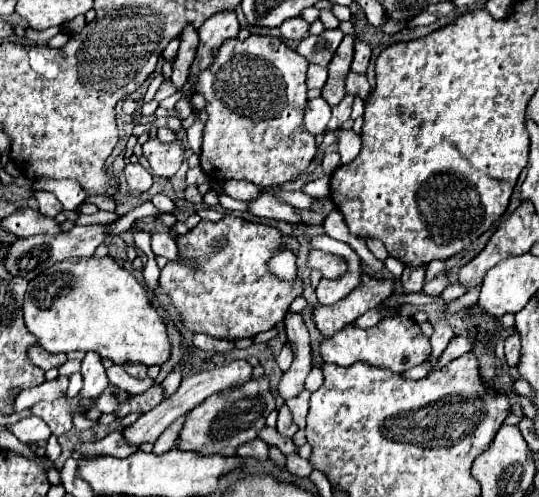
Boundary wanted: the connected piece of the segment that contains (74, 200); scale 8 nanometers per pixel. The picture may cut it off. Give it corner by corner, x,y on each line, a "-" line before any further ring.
38,179
32,183
32,187
36,191
50,191
58,197
58,201
64,205
64,211
74,211
84,199
86,199
86,193
82,191
82,187
72,181
72,179
66,179
66,181
52,181
52,179

